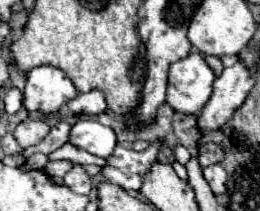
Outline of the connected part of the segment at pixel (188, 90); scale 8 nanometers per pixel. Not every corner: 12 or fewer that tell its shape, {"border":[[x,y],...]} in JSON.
{"border":[[191,52],[169,68],[167,104],[199,114],[215,74]]}

